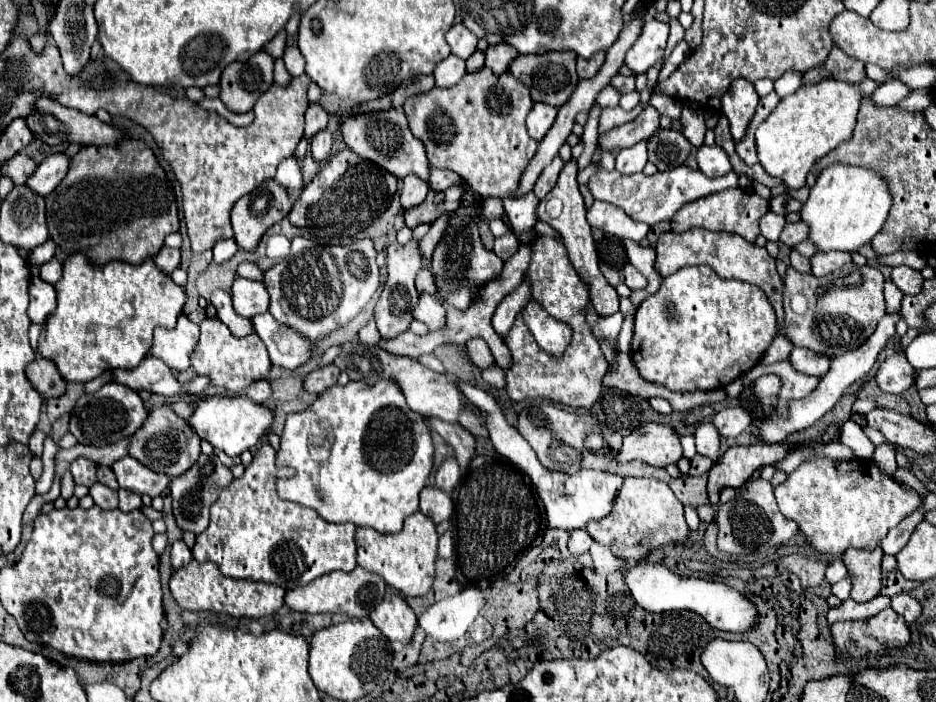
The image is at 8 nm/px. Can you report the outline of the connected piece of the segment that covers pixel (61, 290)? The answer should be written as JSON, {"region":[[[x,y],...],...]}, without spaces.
{"region":[[[73,253],[63,263],[63,277],[55,283],[57,307],[41,325],[39,355],[53,359],[65,381],[87,383],[99,377],[107,369],[133,369],[149,353],[153,343],[153,329],[163,325],[175,327],[177,317],[183,311],[187,295],[183,287],[157,269],[153,259],[141,265],[129,265],[121,261],[109,261],[105,265],[93,265],[83,253]]]}

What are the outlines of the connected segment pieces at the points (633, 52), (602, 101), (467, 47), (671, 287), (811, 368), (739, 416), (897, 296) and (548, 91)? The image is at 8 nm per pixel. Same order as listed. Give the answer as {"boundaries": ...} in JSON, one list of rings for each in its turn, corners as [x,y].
{"boundaries":[[[[657,19],[645,23],[641,37],[625,55],[625,65],[637,75],[645,73],[659,57],[663,57],[667,35],[669,35],[667,23],[661,23]]],[[[607,85],[607,87],[597,95],[597,99],[595,99],[595,101],[597,101],[601,107],[607,107],[607,105],[617,105],[617,103],[619,103],[619,99],[621,99],[621,95],[619,95],[619,93],[615,93],[615,91]]],[[[463,23],[453,25],[449,29],[447,43],[451,47],[451,53],[461,57],[461,59],[469,59],[475,53],[475,49],[477,49],[477,37],[469,29],[465,29]]],[[[695,265],[683,267],[677,273],[665,277],[659,291],[639,305],[635,315],[631,359],[637,365],[641,377],[651,383],[665,385],[677,393],[711,391],[725,387],[729,381],[753,369],[761,361],[775,335],[775,311],[759,287],[735,279],[721,279],[711,267]]],[[[793,347],[791,355],[789,355],[789,361],[793,363],[793,367],[801,373],[807,373],[807,375],[825,375],[829,371],[829,357],[821,355],[821,353],[813,353],[811,349],[805,349],[805,347]]],[[[725,407],[713,417],[713,425],[723,437],[737,437],[751,427],[753,419],[743,407]]],[[[887,279],[887,281],[883,283],[883,291],[885,291],[886,313],[897,311],[897,309],[901,307],[901,299],[903,299],[901,291],[893,285],[891,279]]],[[[549,51],[543,55],[519,55],[511,67],[509,73],[513,73],[521,83],[525,83],[531,89],[533,101],[541,101],[553,107],[561,107],[569,95],[573,93],[579,77],[575,71],[575,59],[577,55],[573,51]]]]}

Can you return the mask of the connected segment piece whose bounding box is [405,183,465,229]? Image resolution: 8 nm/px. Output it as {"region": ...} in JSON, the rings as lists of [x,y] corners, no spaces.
{"region":[[[459,183],[451,185],[445,191],[429,191],[423,205],[417,205],[417,207],[405,211],[405,225],[409,229],[413,229],[413,227],[417,227],[421,223],[433,223],[443,213],[455,211],[459,207],[459,203],[461,203],[463,193],[465,193],[465,189]]]}

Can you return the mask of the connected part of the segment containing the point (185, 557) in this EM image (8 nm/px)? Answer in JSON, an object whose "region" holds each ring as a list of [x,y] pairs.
{"region":[[[183,539],[173,541],[173,545],[171,545],[171,565],[173,565],[173,569],[187,565],[191,559],[193,559],[193,555],[191,555],[189,547],[183,543]]]}

